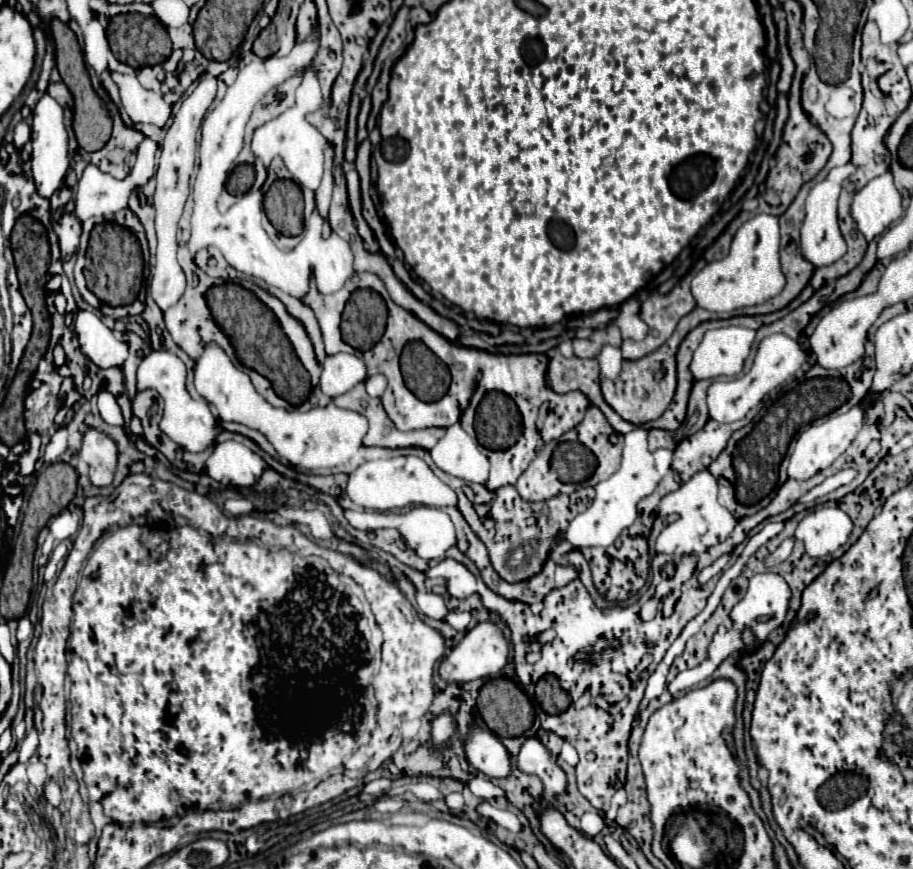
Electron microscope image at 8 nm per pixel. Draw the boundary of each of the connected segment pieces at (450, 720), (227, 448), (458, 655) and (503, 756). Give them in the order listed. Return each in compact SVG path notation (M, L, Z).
M442 713L432 723L432 741L434 747L444 749L448 739L454 735L454 717L450 713Z
M222 441L212 447L210 457L204 463L204 473L222 485L250 487L260 479L266 463L236 441Z
M482 621L474 625L472 629L468 629L462 641L452 647L452 651L442 659L438 673L442 675L442 679L454 681L454 683L466 683L466 681L474 681L482 677L496 677L506 665L508 653L510 653L508 641L498 629L498 625L494 621Z
M472 721L470 735L464 741L466 761L488 777L508 777L510 775L510 755L500 739Z

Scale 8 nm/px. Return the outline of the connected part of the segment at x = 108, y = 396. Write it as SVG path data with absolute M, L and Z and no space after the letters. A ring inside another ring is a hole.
M100 389L100 393L98 393L98 409L100 409L100 415L102 415L102 419L104 419L106 423L124 425L120 405L116 403L116 397L114 397L110 391Z

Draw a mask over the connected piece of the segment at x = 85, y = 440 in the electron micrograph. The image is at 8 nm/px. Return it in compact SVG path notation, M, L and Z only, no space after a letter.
M90 427L82 437L80 457L88 463L88 475L94 485L108 487L112 483L118 461L118 447L112 437Z

